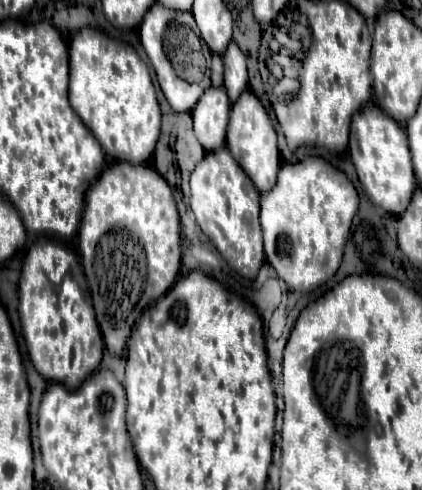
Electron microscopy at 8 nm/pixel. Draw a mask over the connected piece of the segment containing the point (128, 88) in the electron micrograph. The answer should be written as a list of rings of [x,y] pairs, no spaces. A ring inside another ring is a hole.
[[[93,27],[79,29],[69,47],[69,101],[109,157],[129,163],[151,159],[159,137],[161,111],[149,67],[129,43],[117,43]]]

